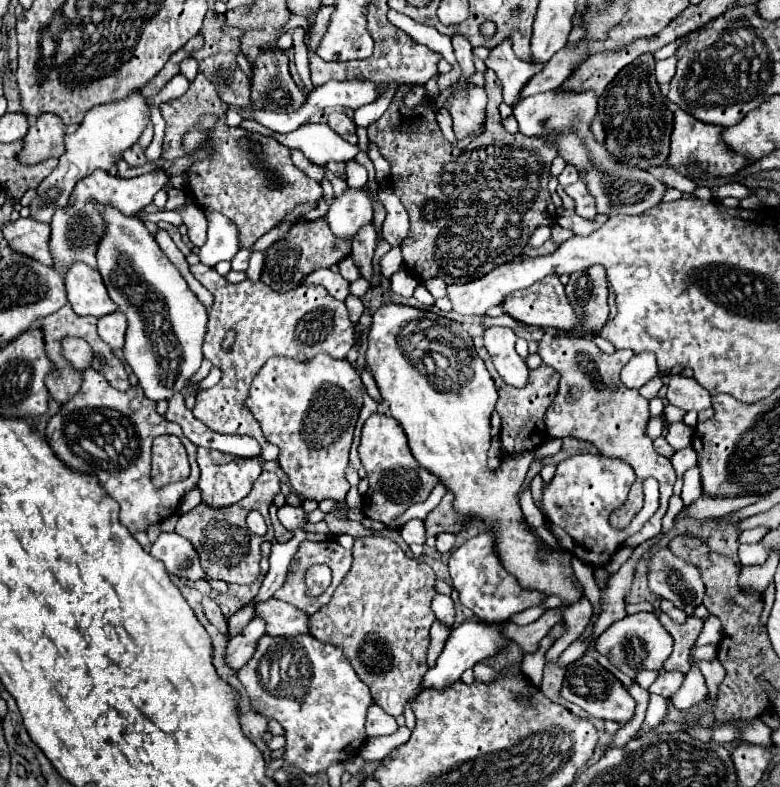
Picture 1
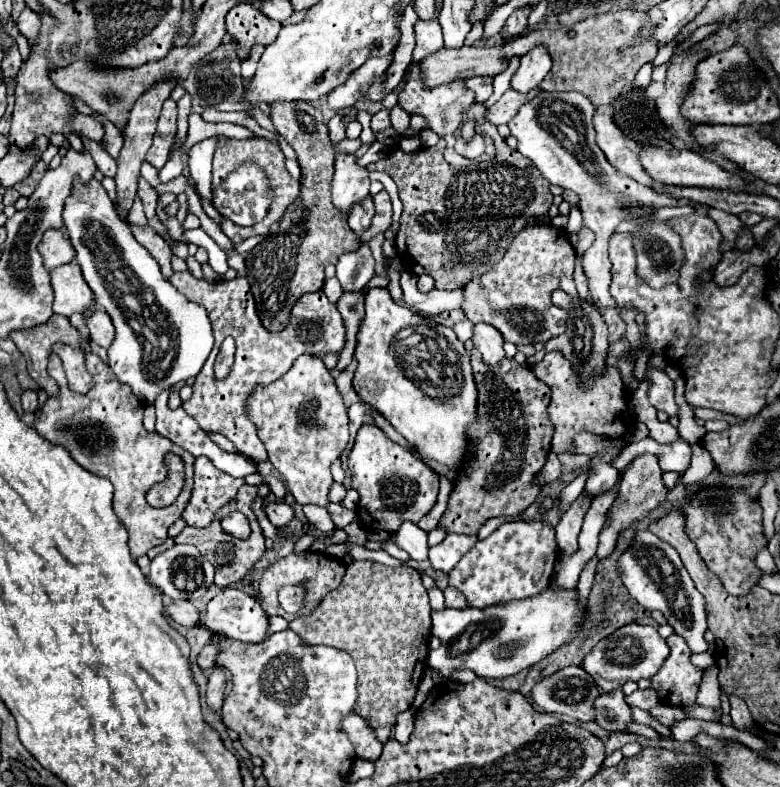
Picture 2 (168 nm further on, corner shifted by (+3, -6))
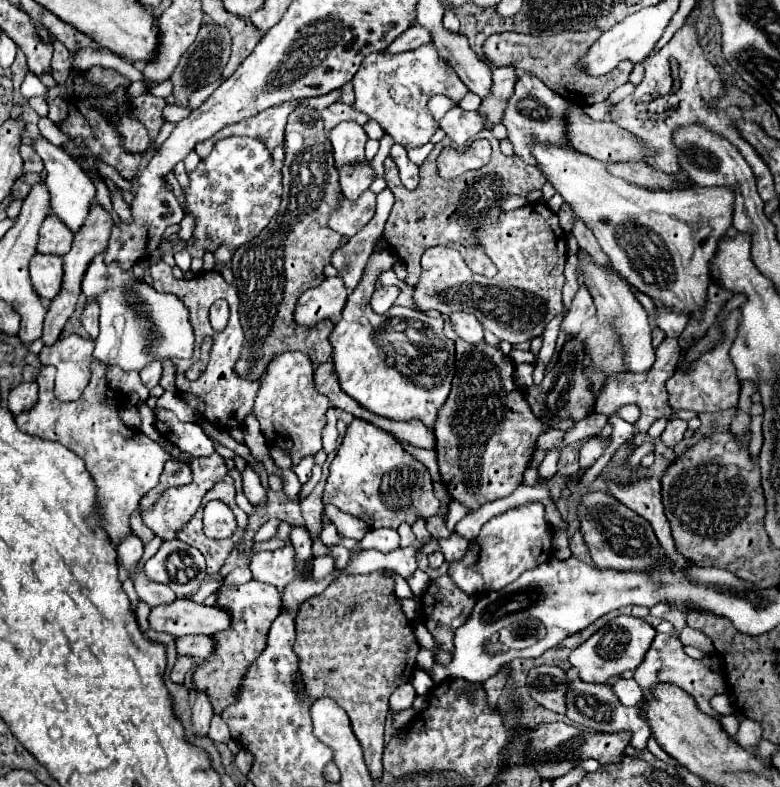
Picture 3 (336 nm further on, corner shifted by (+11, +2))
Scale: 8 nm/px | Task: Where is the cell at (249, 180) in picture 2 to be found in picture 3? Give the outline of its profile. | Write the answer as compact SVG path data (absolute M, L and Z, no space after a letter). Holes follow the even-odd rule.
M230 136L218 140L212 154L198 164L198 168L190 174L190 186L184 190L190 214L196 218L194 236L198 238L196 248L202 252L214 252L218 246L226 244L228 248L238 248L244 242L252 240L262 228L268 226L270 218L276 214L282 196L282 178L272 166L272 156L260 140Z

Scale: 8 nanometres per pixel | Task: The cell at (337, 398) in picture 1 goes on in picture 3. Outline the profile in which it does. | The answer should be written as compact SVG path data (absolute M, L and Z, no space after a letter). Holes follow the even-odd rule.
M284 352L270 362L262 378L262 388L254 402L254 416L260 422L266 444L286 452L292 458L292 466L298 466L302 458L322 450L322 430L326 428L328 408L330 400L316 390L312 360L302 352Z

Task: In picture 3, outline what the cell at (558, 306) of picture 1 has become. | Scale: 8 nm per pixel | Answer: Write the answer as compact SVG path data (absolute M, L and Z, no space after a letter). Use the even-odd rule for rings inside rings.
M534 202L502 214L500 222L482 226L476 232L498 274L494 278L474 274L452 248L428 248L422 256L422 276L414 290L418 310L428 312L434 308L442 314L474 314L486 330L510 344L540 336L546 324L562 312L566 232L558 224L558 214L542 202Z

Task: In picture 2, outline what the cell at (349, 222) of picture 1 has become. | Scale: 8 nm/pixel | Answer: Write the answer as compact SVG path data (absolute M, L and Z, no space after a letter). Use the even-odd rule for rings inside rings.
M340 152L336 158L336 174L332 180L332 202L342 212L350 212L356 202L362 202L368 196L368 188L368 170L358 166L358 158L354 154Z

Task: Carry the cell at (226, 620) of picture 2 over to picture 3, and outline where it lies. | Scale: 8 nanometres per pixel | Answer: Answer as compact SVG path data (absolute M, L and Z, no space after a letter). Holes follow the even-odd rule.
M190 598L174 600L168 606L152 608L150 628L174 636L186 634L216 634L230 628L230 612L222 606L198 604Z

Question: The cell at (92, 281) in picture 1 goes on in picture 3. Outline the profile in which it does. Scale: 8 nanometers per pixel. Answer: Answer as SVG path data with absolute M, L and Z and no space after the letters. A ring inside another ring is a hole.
M34 254L30 260L30 278L32 278L34 290L44 300L54 300L60 294L62 278L64 278L62 256Z

